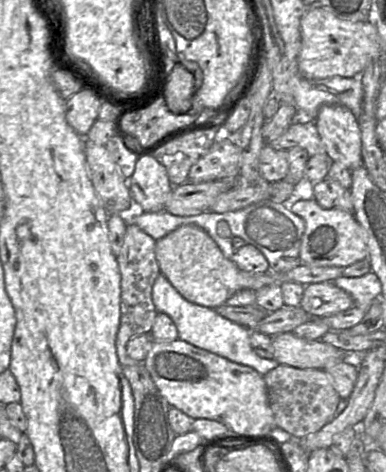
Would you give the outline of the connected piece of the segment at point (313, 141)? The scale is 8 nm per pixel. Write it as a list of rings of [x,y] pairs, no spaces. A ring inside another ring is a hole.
[[[314,121],[293,123],[283,135],[272,142],[267,142],[266,145],[285,151],[296,146],[301,147],[308,152],[310,157],[326,154]]]

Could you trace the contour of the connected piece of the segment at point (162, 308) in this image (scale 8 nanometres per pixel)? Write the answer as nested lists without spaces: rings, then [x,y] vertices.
[[[162,273],[152,287],[152,301],[158,313],[167,314],[173,320],[179,340],[217,354],[231,362],[251,367],[263,376],[280,365],[276,360],[262,358],[253,351],[248,328],[224,318],[212,308],[186,300]]]

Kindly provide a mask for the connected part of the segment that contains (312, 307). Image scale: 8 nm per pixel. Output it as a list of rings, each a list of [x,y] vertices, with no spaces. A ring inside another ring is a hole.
[[[327,281],[305,286],[300,307],[313,317],[324,317],[354,307],[354,300],[332,281]]]

